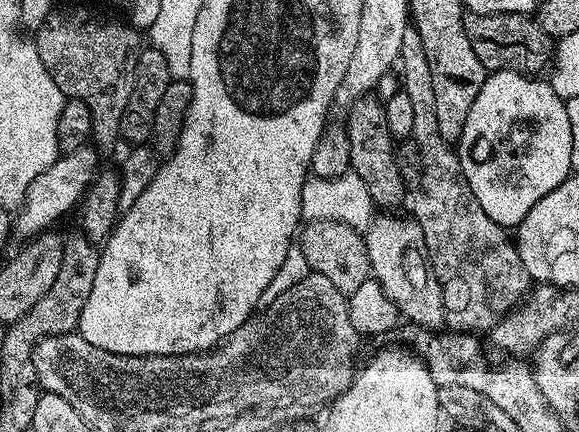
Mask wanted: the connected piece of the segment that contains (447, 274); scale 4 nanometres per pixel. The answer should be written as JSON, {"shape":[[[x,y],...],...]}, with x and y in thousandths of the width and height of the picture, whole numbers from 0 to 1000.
{"shape":[[[712,63],[696,72],[689,185],[717,248],[710,324],[731,359],[731,405],[717,431],[720,449],[713,456],[710,500],[731,535],[748,634],[762,657],[769,752],[791,771],[831,775],[907,694],[917,669],[917,644],[910,618],[903,618],[903,600],[896,600],[881,532],[855,516],[855,507],[846,507],[841,488],[827,479],[827,461],[813,451],[813,433],[796,400],[788,343],[758,313],[744,146],[737,146],[724,72]]]}

